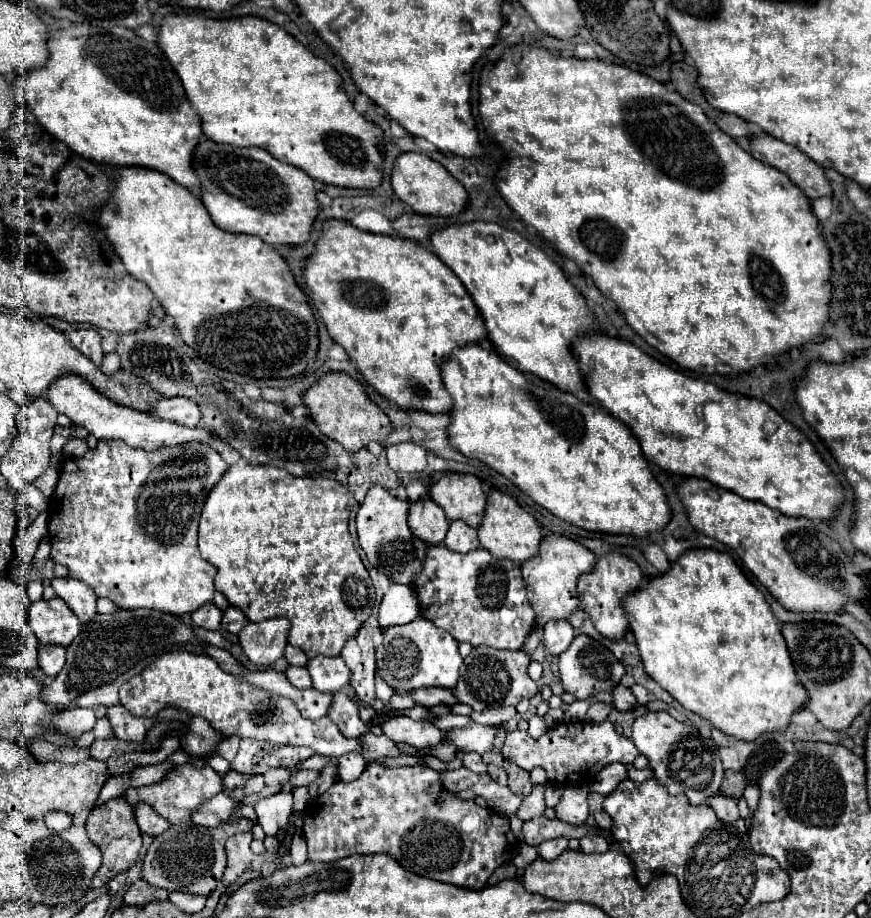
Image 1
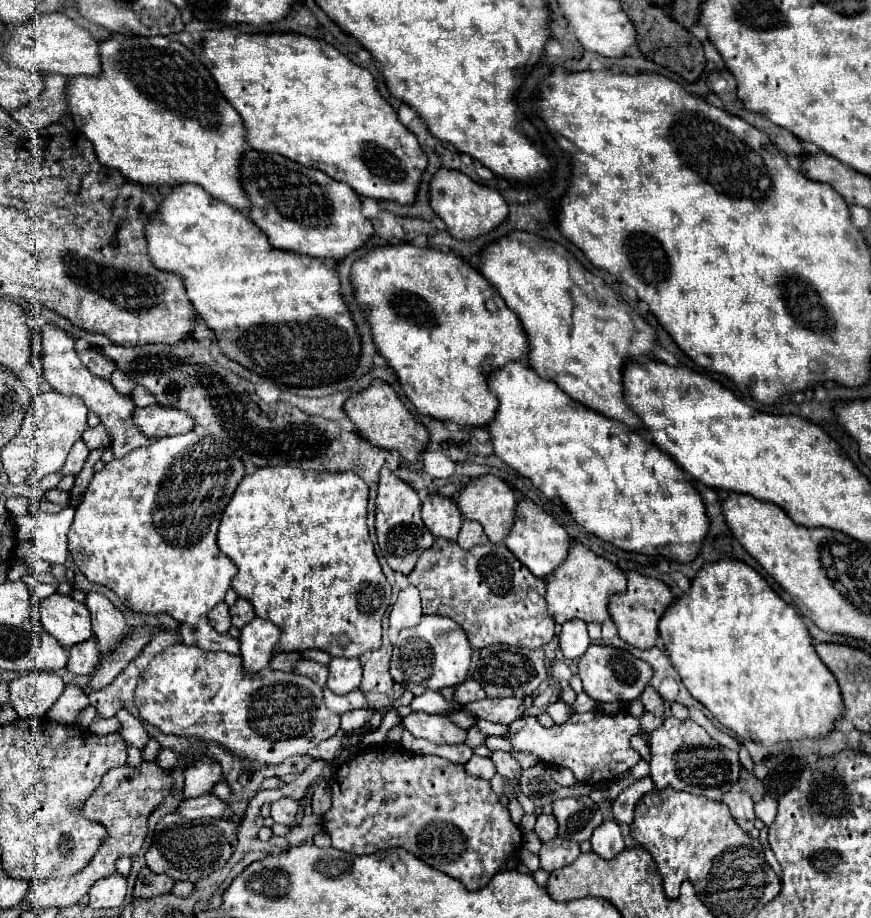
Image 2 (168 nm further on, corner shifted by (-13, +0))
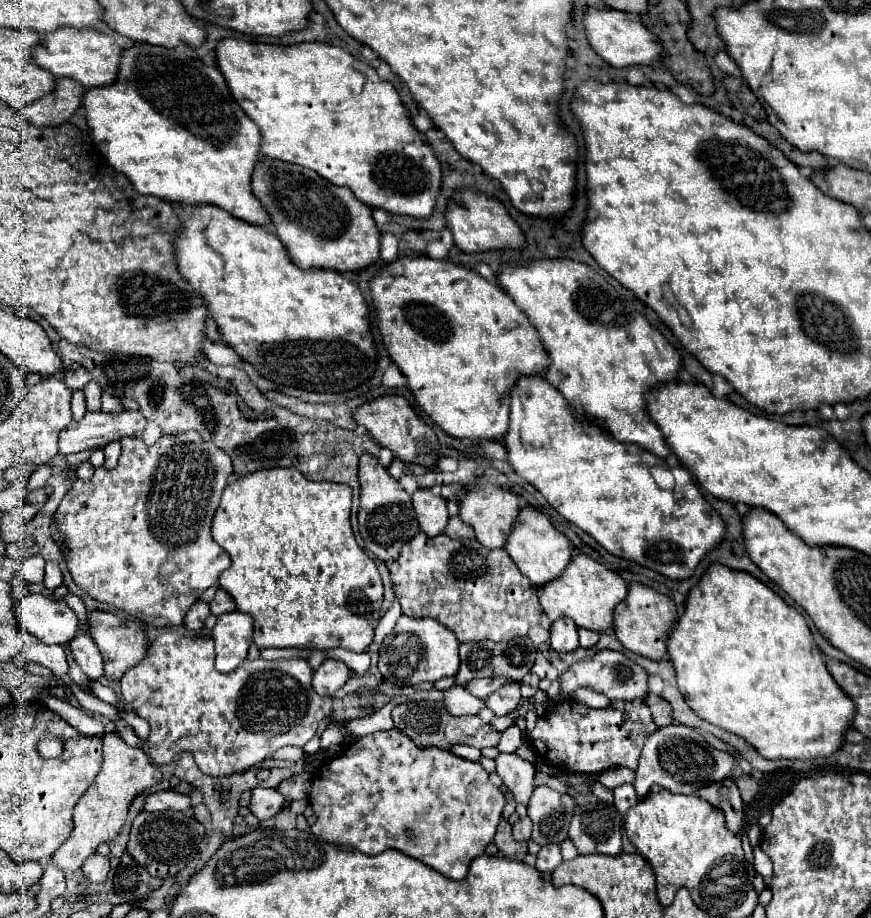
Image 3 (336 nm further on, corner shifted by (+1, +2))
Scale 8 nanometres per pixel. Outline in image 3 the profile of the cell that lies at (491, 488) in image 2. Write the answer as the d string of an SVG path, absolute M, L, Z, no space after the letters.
M485 485L485 487L473 489L459 501L459 517L465 523L469 523L471 527L475 527L477 541L481 545L485 545L485 549L499 549L505 545L505 539L507 539L509 531L513 529L513 523L515 523L519 511L521 511L519 497L513 491L505 491L495 485Z

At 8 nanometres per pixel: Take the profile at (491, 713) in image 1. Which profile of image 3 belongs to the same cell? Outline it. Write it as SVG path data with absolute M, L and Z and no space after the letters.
M509 683L509 685L497 689L491 697L487 697L487 707L495 715L507 715L507 713L511 713L511 711L517 709L519 701L521 701L519 685L517 683Z

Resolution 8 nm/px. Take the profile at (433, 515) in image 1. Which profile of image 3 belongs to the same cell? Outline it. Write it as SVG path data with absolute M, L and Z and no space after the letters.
M417 489L413 493L413 509L417 521L429 537L437 537L443 533L447 525L447 501L441 495L435 495L431 489Z

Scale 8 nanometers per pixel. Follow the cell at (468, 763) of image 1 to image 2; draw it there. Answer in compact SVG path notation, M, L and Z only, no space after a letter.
M493 751L489 759L493 761L493 765L495 765L495 769L497 769L497 773L501 777L515 777L515 779L521 777L521 767L519 767L519 763L509 753Z

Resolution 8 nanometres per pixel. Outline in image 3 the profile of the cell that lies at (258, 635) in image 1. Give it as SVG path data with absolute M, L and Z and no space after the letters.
M239 611L219 615L209 637L215 643L217 671L229 673L247 657L247 649L253 641L253 619Z

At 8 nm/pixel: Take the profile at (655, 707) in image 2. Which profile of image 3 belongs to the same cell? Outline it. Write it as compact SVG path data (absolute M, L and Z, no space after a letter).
M649 693L649 697L645 701L647 701L647 705L649 705L651 713L653 713L653 719L655 719L655 723L659 727L665 727L665 725L673 723L673 709L663 697Z

